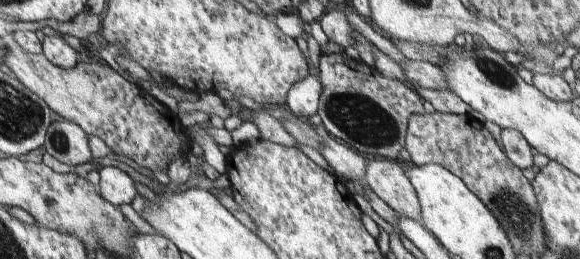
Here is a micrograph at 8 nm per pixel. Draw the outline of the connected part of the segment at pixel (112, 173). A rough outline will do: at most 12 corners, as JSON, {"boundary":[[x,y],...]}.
{"boundary":[[118,167],[99,171],[101,192],[112,205],[132,204],[135,181]]}

